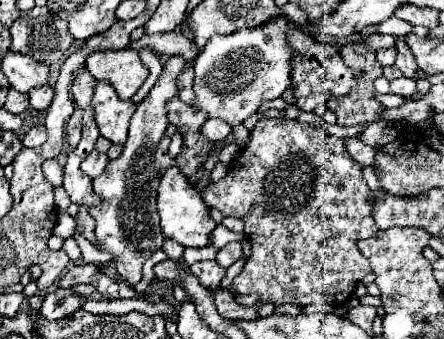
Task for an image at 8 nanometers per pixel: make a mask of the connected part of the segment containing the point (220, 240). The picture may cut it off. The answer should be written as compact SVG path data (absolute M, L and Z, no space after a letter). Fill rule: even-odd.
M219 225L219 227L213 231L213 243L211 243L211 247L217 247L217 249L221 249L221 247L225 247L225 245L227 245L227 243L231 243L231 241L237 241L237 243L241 243L243 239L245 239L245 235L233 233L233 231L229 231L227 227Z

